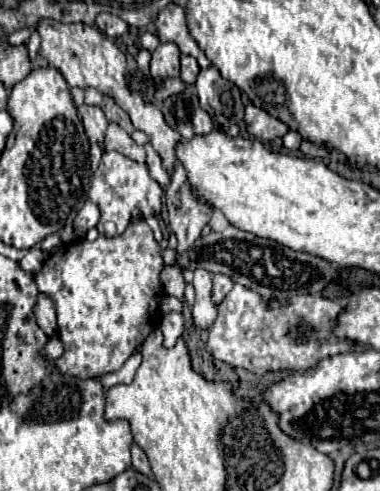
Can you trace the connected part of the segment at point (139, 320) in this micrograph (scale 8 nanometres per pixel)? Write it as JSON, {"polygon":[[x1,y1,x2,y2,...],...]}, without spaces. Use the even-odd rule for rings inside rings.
{"polygon":[[139,220,137,224,131,224,127,226,127,230,119,236,119,238,107,238,107,236,99,236,97,240,89,242,85,238,73,242,73,244,67,244,63,248,59,248,47,262,45,266,35,274,35,282,39,286,39,292,47,292,53,300,55,300,55,310,57,310,57,334,59,334,59,340,63,342,65,346,65,352,61,358,55,360,55,368,61,372,61,374,73,374,73,376,79,376,79,378,99,378,103,374,109,374,109,372,115,372,123,366,123,362,133,354,133,350,139,350,143,340,151,334,151,330,157,328,157,306,159,306,159,298,161,298,161,280,159,280,159,274,163,270,163,260,161,260,161,254,159,254,159,244,155,242,153,238,153,232,151,228,147,226,145,220]]}

